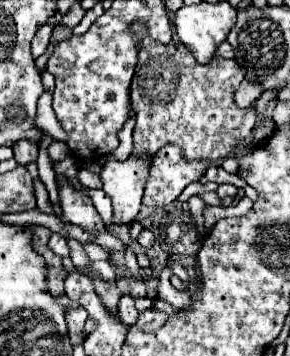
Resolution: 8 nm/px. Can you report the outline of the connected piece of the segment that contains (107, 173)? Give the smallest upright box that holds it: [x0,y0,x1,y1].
[101,158,151,224]

